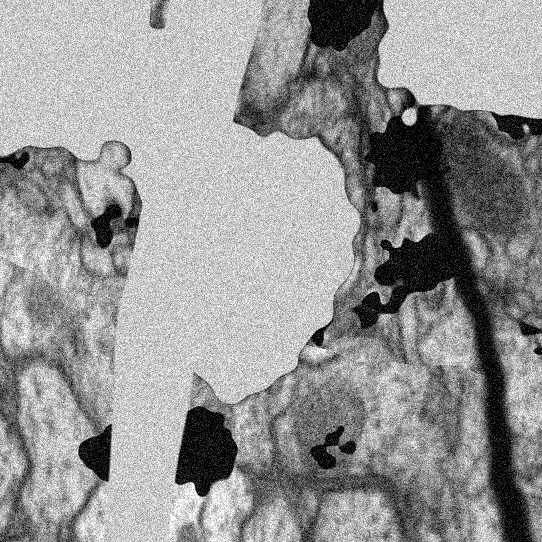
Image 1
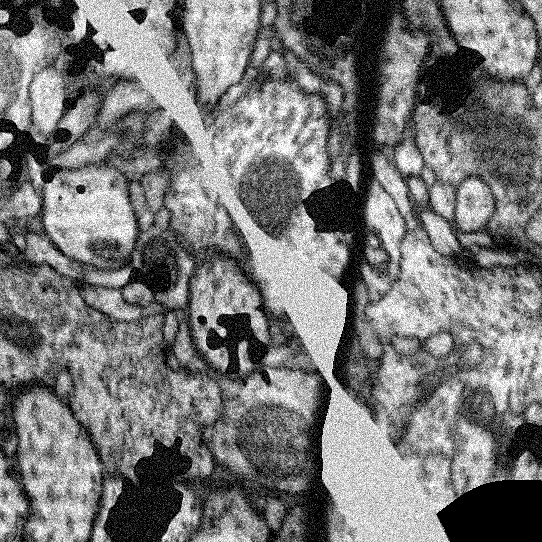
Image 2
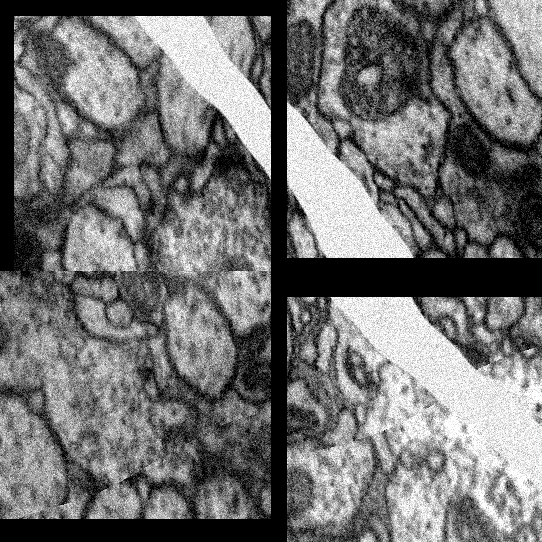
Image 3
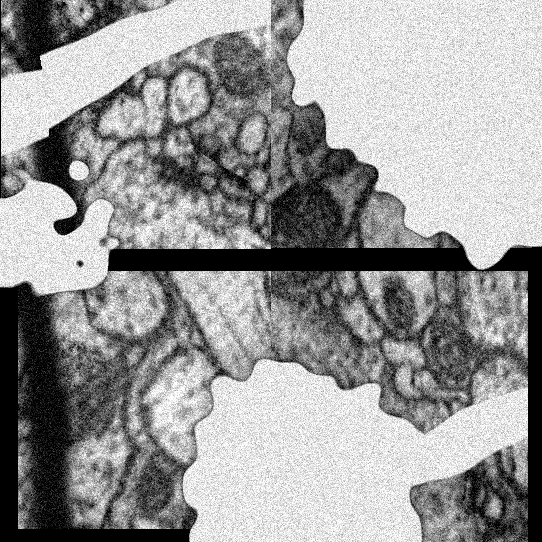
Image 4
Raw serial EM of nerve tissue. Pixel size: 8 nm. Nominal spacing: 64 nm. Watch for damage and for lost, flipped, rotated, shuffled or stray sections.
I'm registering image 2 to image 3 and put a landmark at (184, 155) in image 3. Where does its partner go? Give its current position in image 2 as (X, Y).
(220, 74)

